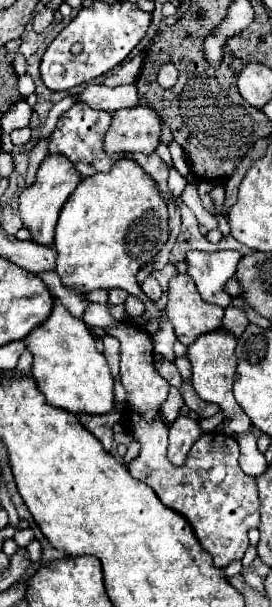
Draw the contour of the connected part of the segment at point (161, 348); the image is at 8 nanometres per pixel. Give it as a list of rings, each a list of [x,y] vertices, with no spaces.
[[[162,310],[162,328],[158,334],[154,334],[154,350],[158,354],[164,354],[166,358],[172,358],[174,360],[174,352],[172,352],[172,346],[176,342],[176,336],[174,336],[174,328],[170,324],[170,320],[166,320],[166,310]]]

